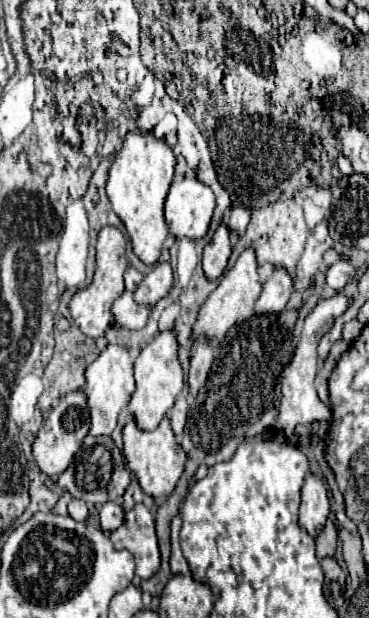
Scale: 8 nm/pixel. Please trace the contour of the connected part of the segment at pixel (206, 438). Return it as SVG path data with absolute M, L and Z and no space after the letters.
M287 308L285 312L277 316L253 316L247 322L241 322L235 326L227 340L221 344L215 356L213 370L209 374L209 380L203 388L203 392L195 398L185 432L183 432L183 450L187 454L185 462L185 472L181 480L177 482L177 488L173 494L161 504L161 508L155 514L155 528L157 528L157 538L159 538L159 548L161 548L161 568L149 578L143 580L141 588L149 592L151 596L159 596L167 584L167 580L173 576L169 568L169 524L171 518L179 512L181 500L187 494L189 480L193 480L197 466L205 460L207 454L217 452L223 444L227 444L235 436L243 436L251 424L259 420L259 416L273 406L273 392L277 386L277 378L281 368L291 360L293 348L295 348L295 328L299 322L299 310L297 308Z

